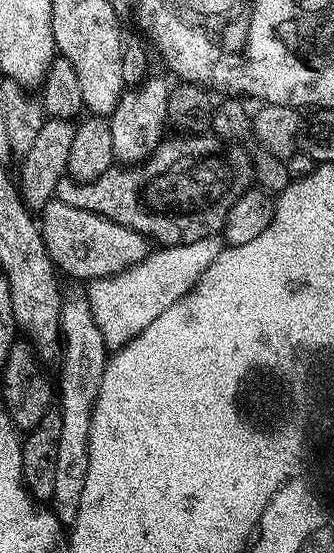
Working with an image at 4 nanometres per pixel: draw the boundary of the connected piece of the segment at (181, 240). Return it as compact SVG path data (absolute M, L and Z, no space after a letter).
M211 132L176 137L180 138L165 137L146 161L114 164L90 182L65 176L58 180L56 198L70 208L89 210L134 228L160 246L194 244L194 240L219 235L238 196L253 189L253 155L248 155L243 145L224 141Z

